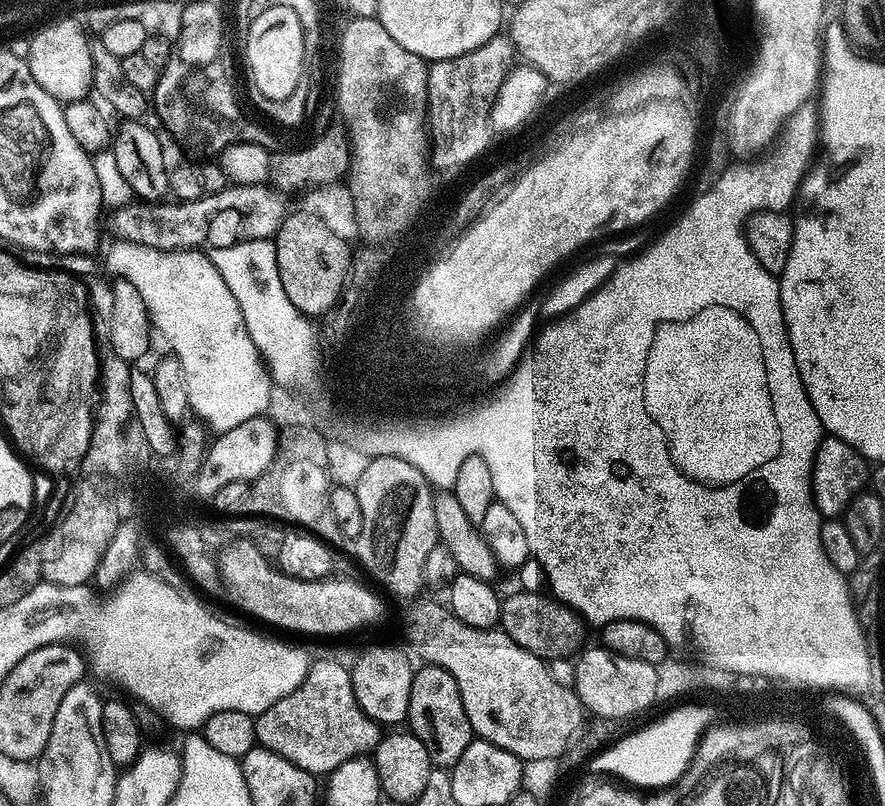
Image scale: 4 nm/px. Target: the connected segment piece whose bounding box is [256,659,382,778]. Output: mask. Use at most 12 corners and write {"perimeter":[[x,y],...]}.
{"perimeter":[[313,659],[256,720],[259,747],[317,778],[381,735],[351,671]]}

